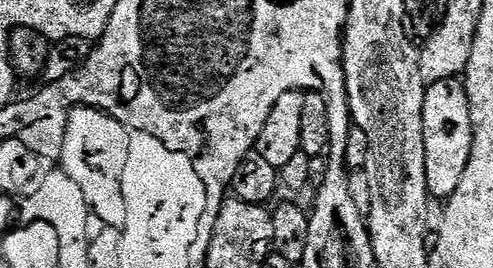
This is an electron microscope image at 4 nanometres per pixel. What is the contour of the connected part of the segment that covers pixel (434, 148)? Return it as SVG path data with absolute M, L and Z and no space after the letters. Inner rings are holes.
M459 77L438 80L425 89L422 120L426 144L428 193L433 199L447 200L454 192L454 188L458 188L458 180L462 180L462 172L466 172L472 147L470 100L466 96L464 83Z

